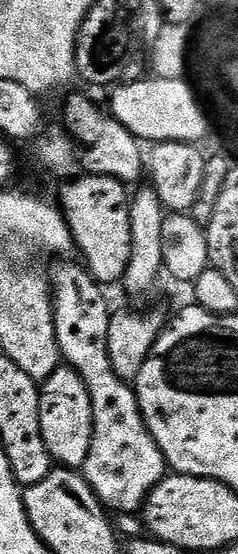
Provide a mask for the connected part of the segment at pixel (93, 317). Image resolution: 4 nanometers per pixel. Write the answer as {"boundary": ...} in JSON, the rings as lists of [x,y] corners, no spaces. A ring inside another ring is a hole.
{"boundary":[[[63,260],[52,274],[51,307],[55,335],[62,361],[76,370],[89,392],[93,404],[93,440],[81,473],[108,511],[138,515],[143,503],[169,467],[161,448],[153,440],[139,407],[132,383],[123,382],[109,364],[109,324],[112,311],[107,310],[104,287],[82,265]]]}

